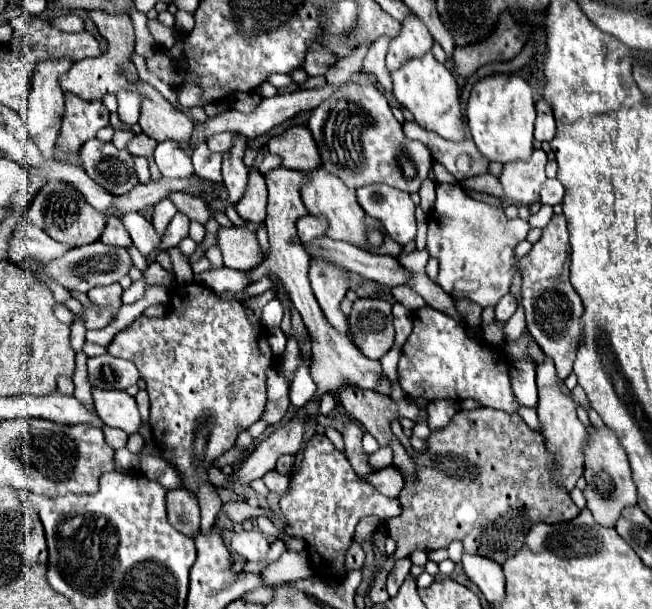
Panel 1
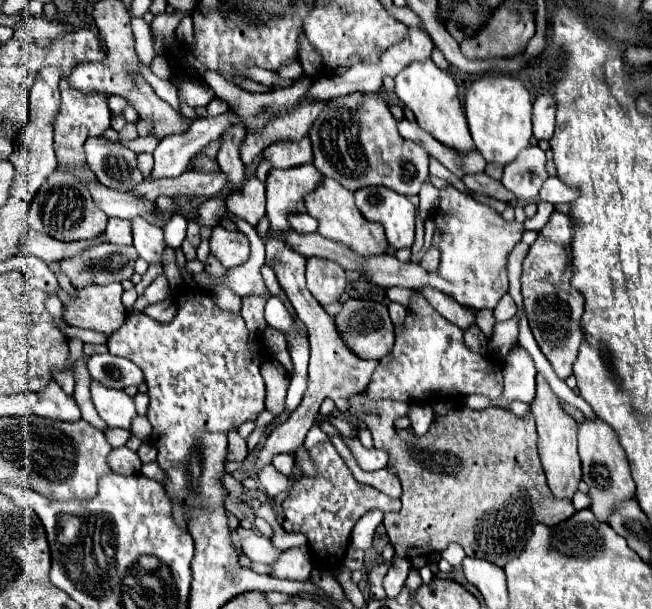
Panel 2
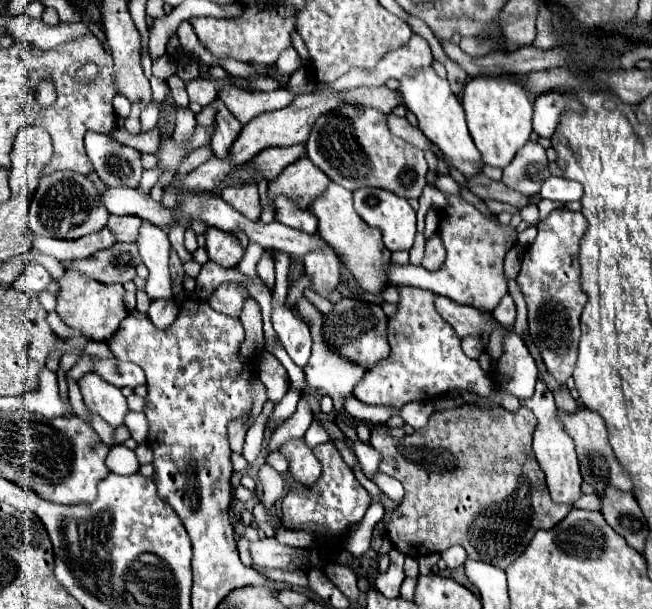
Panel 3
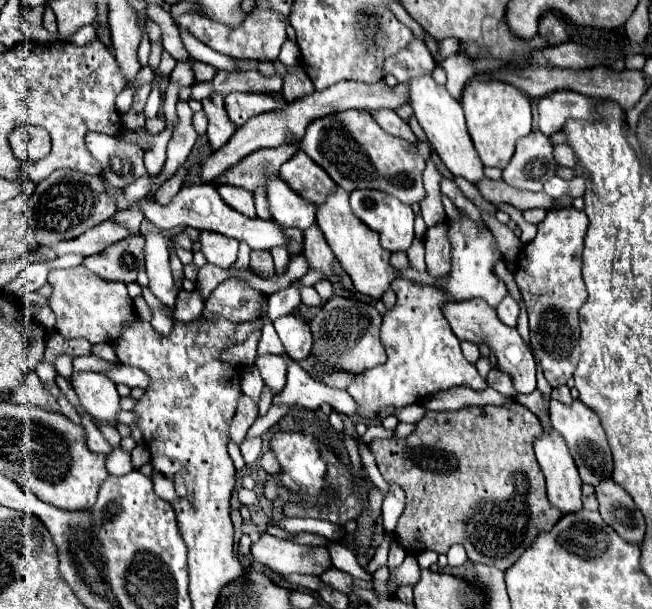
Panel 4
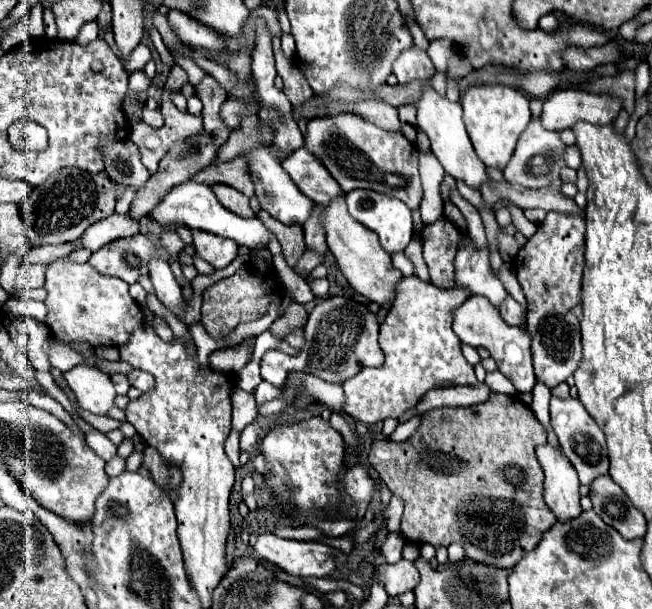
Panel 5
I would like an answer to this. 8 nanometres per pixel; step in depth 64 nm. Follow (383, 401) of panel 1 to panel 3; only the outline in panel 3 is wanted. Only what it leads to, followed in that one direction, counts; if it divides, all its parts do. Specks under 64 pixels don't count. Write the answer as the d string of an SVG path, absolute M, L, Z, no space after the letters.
M472 404L434 412L422 432L404 438L390 436L386 424L374 424L370 444L384 456L380 472L400 480L406 490L402 504L390 514L386 526L390 542L412 558L432 552L440 554L458 542L472 560L482 560L498 568L512 564L526 550L536 530L554 528L572 510L568 504L554 504L550 498L544 472L532 450L534 430L536 418L528 408L508 412L502 406L478 408Z

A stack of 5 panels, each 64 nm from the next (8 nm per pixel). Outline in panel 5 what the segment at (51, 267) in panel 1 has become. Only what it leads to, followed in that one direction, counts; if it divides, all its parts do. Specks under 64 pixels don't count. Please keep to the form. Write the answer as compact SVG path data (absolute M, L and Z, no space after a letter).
M132 236L106 244L100 252L90 256L90 266L104 276L116 276L128 284L134 284L142 274L148 274L148 256L152 254L152 242L146 236Z

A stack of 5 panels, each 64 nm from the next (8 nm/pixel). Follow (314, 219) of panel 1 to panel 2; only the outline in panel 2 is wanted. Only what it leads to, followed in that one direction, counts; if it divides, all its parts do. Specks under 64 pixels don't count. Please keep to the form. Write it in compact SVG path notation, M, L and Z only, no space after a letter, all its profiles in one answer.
M300 214L300 216L292 216L292 228L298 234L310 234L318 230L318 222L308 214Z

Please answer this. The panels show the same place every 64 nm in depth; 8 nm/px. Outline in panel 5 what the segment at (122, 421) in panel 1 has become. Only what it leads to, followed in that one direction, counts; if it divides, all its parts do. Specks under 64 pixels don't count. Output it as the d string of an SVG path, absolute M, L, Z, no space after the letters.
M80 364L64 374L68 386L74 390L78 404L92 414L106 416L116 404L116 390L108 374L100 372L98 368Z

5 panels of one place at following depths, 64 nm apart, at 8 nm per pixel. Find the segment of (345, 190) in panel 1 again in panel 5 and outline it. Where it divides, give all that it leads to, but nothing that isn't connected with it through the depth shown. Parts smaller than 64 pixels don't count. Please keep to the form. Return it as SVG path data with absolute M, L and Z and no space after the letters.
M336 196L326 208L324 208L324 230L328 248L334 254L342 274L350 282L350 286L366 296L372 302L378 302L380 306L386 306L394 300L394 288L396 280L400 280L402 272L396 270L390 262L390 254L380 246L376 232L364 228L358 220L354 220L346 208L346 196Z

